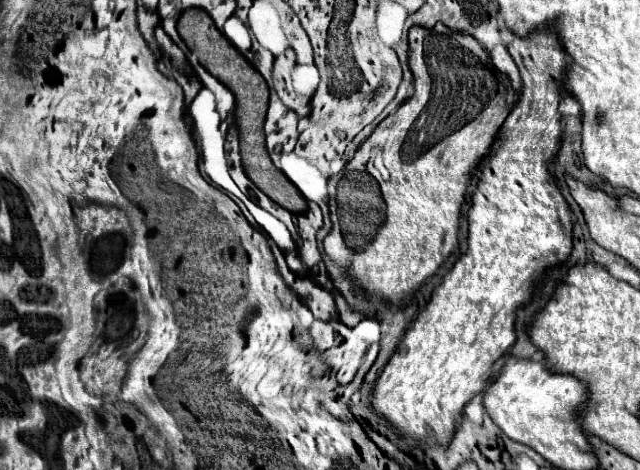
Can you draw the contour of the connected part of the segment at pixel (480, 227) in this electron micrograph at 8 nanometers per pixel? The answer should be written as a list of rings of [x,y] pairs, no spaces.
[[[546,28],[534,32],[526,40],[516,36],[508,50],[520,70],[524,88],[518,104],[502,124],[488,158],[480,164],[480,180],[468,212],[468,252],[444,276],[442,284],[432,292],[426,308],[406,330],[402,342],[376,380],[370,398],[376,414],[380,414],[398,436],[412,438],[414,442],[432,440],[440,446],[450,444],[464,404],[484,388],[490,378],[492,364],[516,342],[514,312],[522,302],[530,300],[530,286],[534,284],[534,278],[538,278],[544,268],[564,262],[572,250],[572,218],[568,204],[546,168],[546,160],[558,152],[560,144],[562,118],[558,102],[564,82],[562,74],[568,68],[570,58],[562,52],[556,34]]]

